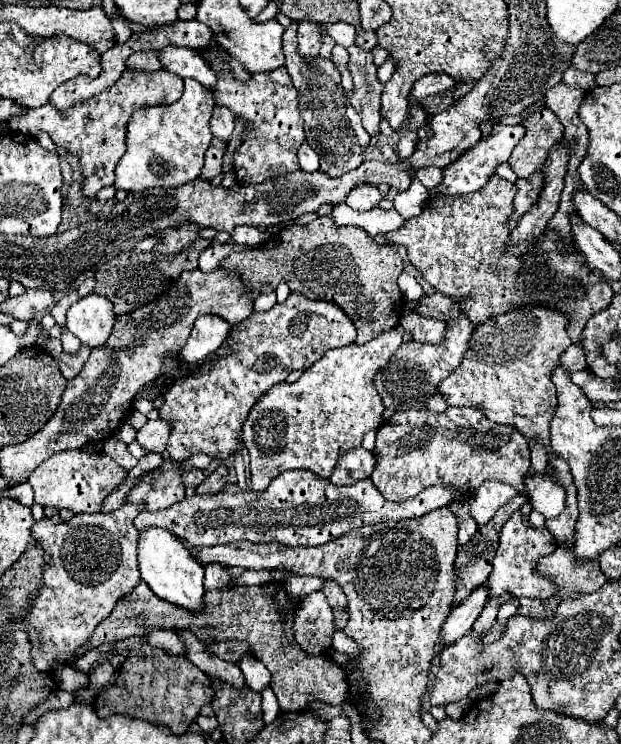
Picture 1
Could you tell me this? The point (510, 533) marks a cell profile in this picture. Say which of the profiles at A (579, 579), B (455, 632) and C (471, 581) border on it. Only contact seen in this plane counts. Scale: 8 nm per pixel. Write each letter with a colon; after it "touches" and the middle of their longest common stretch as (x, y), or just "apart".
A: touches (543, 576)
B: touches (490, 589)
C: touches (497, 544)

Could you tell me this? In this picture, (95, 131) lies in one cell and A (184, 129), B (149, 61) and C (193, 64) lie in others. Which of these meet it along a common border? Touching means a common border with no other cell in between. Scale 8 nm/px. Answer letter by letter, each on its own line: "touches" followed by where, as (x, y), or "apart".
A: touches (128, 122)
B: touches (142, 71)
C: touches (172, 73)

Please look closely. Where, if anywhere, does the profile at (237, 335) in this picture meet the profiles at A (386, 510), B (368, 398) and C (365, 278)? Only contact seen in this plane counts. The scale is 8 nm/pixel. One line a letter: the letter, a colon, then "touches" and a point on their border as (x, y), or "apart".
A: touches (212, 493)
B: touches (252, 406)
C: touches (332, 303)

